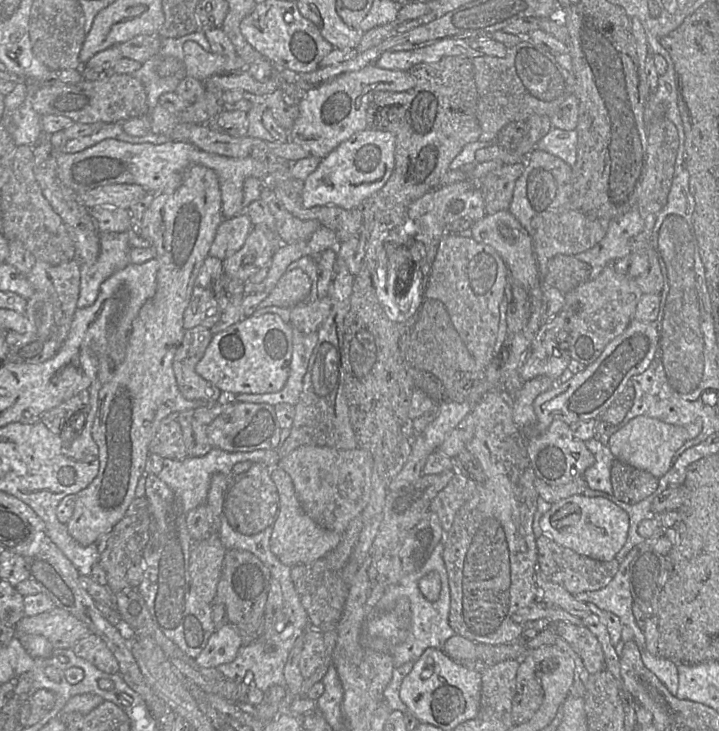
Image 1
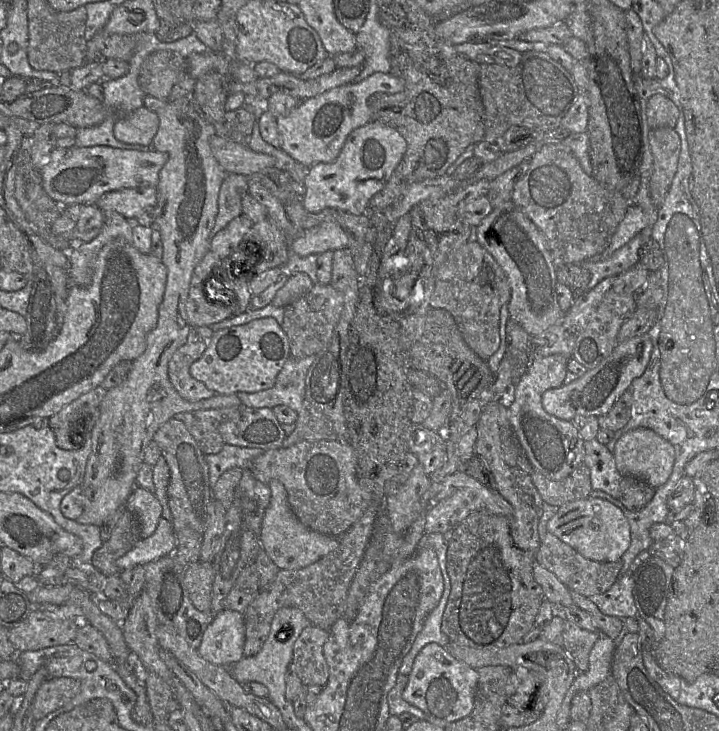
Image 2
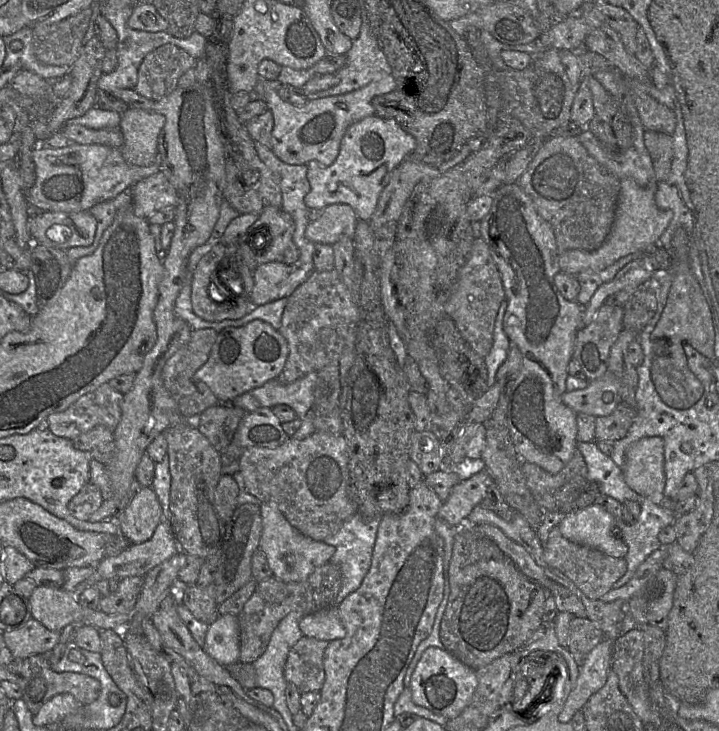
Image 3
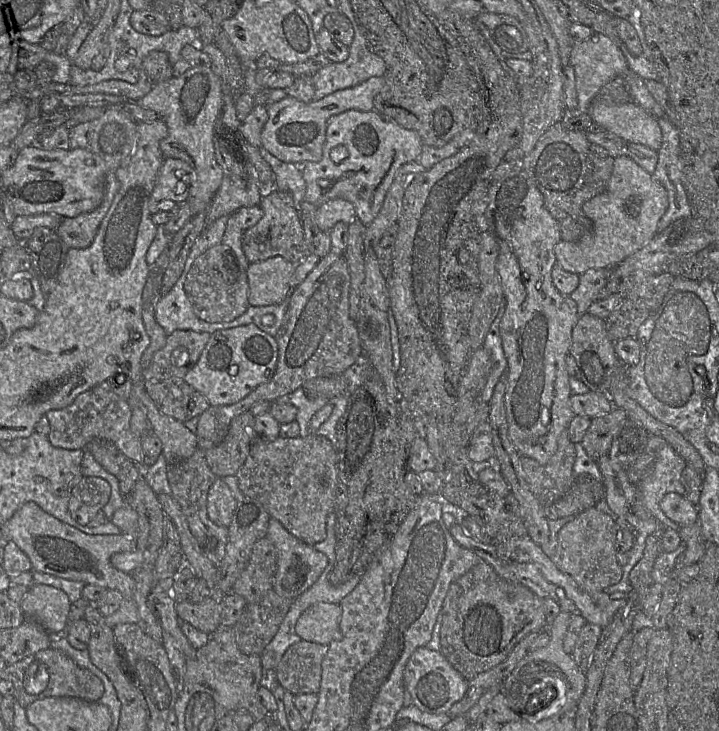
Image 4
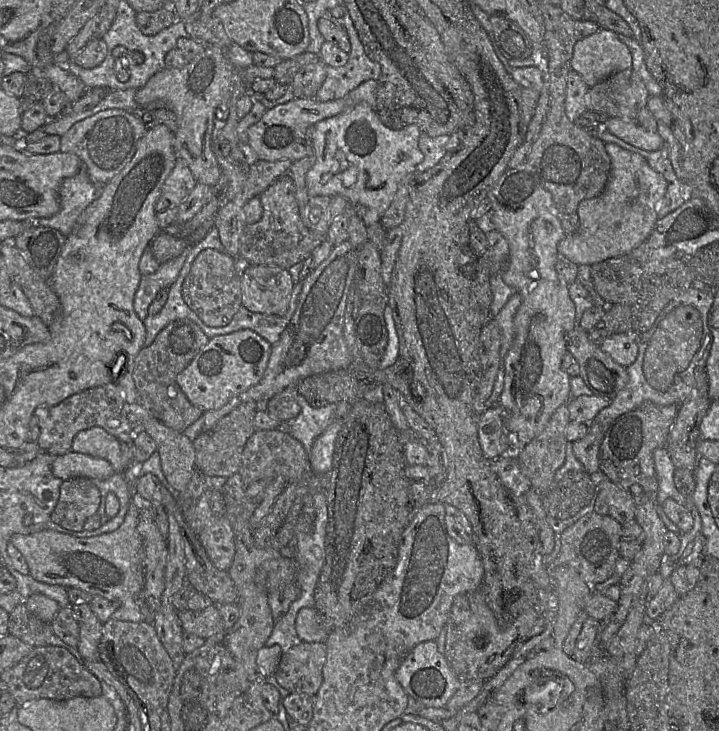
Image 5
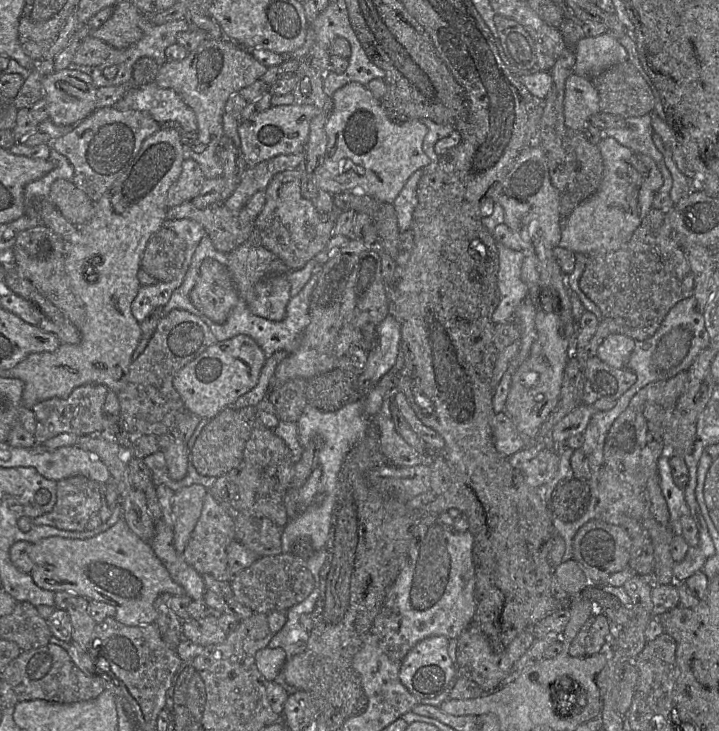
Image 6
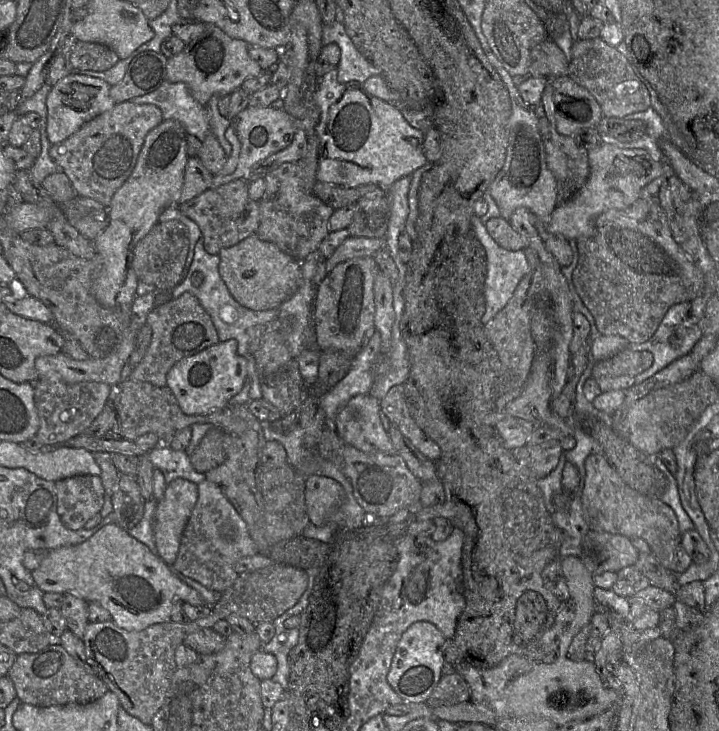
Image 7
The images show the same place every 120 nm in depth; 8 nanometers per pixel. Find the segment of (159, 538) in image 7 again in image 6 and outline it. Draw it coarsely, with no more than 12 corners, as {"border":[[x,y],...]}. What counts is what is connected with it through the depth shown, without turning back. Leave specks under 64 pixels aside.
{"border":[[208,489],[176,491],[173,545],[182,555],[201,515]]}

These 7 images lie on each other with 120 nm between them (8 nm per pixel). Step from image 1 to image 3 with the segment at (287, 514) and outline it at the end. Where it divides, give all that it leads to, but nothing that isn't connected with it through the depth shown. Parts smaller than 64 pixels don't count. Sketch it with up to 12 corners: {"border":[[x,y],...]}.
{"border":[[261,502],[259,549],[273,576],[305,580],[335,547],[295,529]]}

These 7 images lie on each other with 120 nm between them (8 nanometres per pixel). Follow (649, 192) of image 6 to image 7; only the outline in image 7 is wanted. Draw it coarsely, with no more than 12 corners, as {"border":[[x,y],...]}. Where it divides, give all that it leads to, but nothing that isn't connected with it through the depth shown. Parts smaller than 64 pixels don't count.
{"border":[[602,143],[583,187],[547,225],[588,239],[596,218],[625,209],[664,176],[643,149]]}

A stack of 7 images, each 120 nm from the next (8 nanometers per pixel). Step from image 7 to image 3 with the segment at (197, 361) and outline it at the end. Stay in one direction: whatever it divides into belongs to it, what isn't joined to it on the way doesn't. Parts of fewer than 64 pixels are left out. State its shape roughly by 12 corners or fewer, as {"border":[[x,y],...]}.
{"border":[[264,321],[217,332],[193,378],[219,403],[276,380],[288,345]]}

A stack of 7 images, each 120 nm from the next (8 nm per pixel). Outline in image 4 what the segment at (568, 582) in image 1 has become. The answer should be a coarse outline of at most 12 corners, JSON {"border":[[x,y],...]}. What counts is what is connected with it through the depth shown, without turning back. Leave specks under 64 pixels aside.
{"border":[[595,506],[559,531],[550,557],[595,596],[623,574],[615,516]]}

